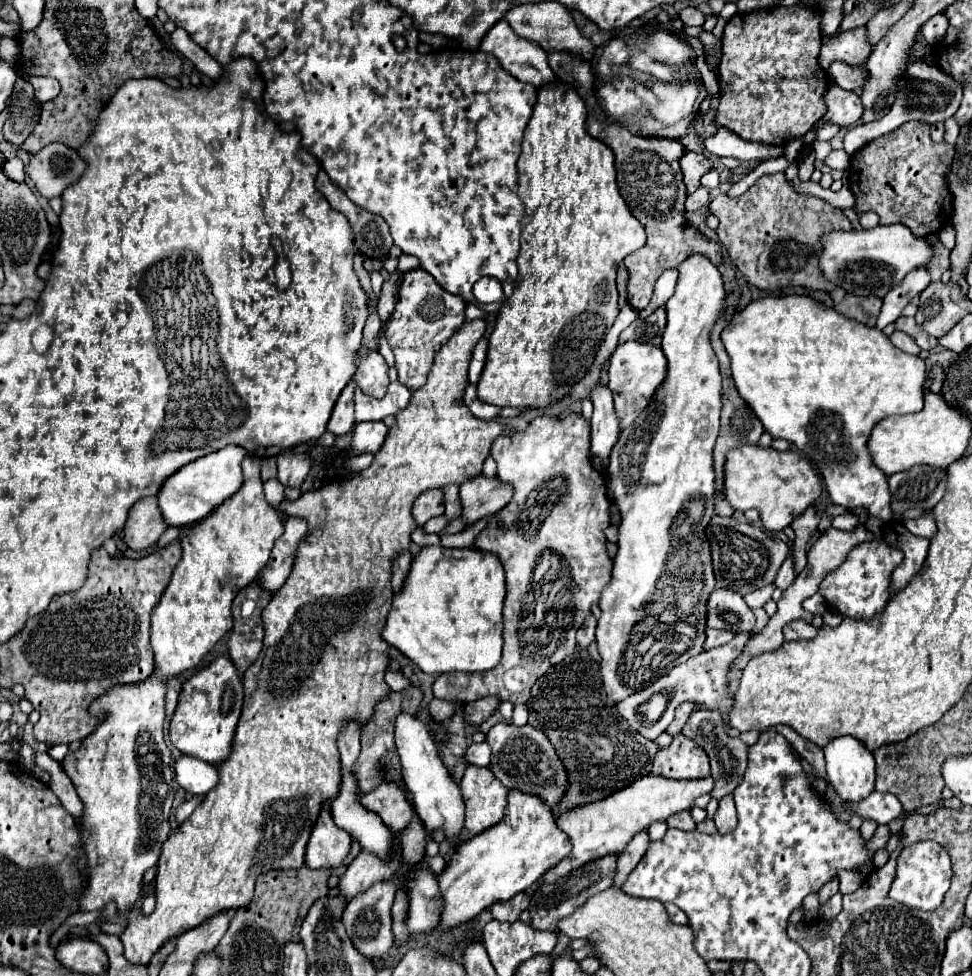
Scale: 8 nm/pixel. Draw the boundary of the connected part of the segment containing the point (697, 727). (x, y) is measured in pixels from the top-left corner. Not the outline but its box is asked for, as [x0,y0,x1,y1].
[682,711,748,799]

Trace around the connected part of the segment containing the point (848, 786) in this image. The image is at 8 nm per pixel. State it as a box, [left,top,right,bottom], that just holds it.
[824,737,874,801]

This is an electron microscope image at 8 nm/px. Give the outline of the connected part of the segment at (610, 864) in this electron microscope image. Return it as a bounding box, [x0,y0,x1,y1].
[530,853,618,931]

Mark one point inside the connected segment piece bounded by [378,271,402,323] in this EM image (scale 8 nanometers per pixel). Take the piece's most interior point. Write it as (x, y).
(390, 288)

